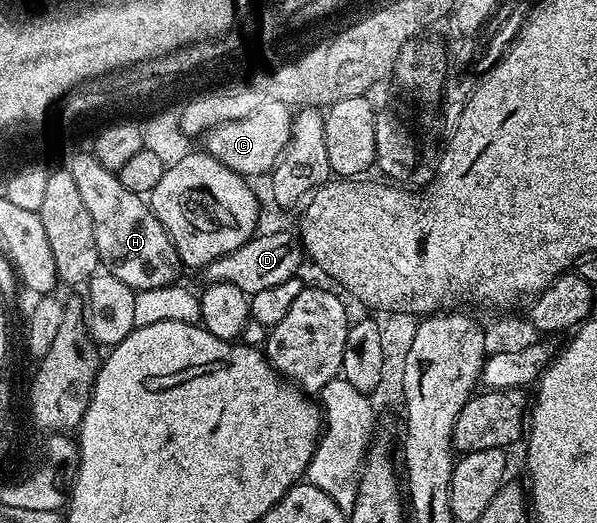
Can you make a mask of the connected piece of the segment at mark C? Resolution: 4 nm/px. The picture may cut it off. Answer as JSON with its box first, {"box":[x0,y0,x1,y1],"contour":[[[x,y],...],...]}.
{"box":[204,100,294,178],"contour":[[[266,100],[248,118],[236,122],[224,122],[210,129],[204,137],[205,151],[212,158],[224,162],[228,170],[247,178],[273,173],[274,165],[278,163],[282,153],[290,143],[290,127],[294,117],[291,105],[275,100]]]}

